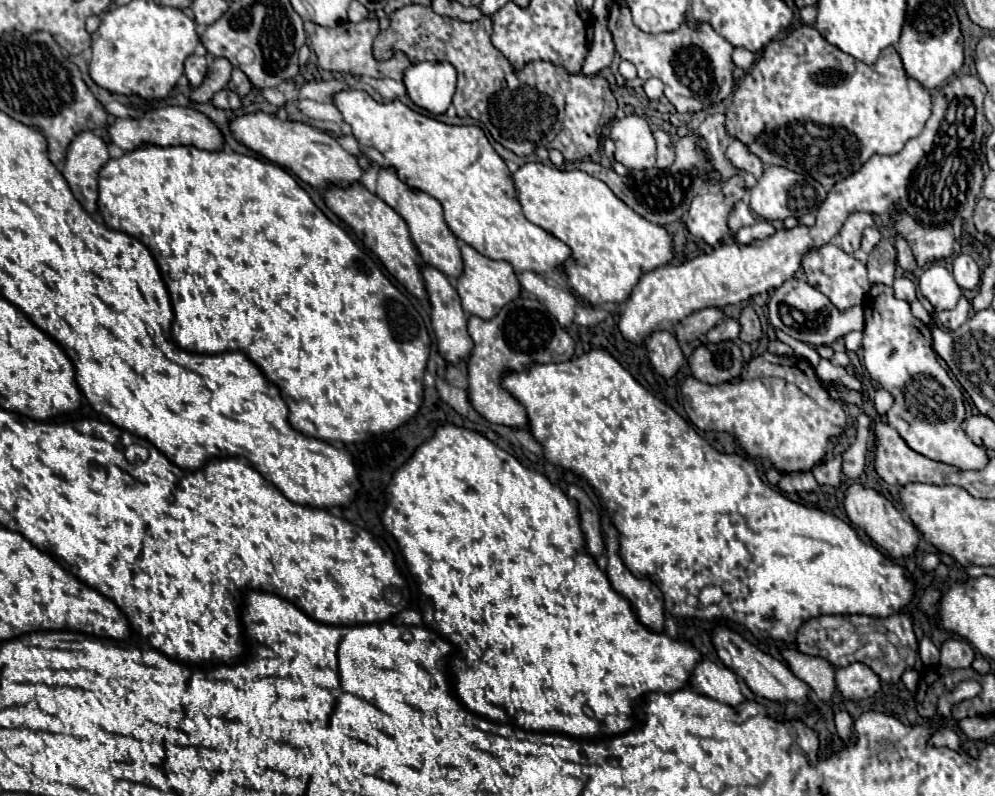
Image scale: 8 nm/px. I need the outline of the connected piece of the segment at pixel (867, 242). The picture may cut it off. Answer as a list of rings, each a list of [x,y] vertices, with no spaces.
[[[871,226],[871,228],[865,228],[863,230],[863,242],[861,242],[861,250],[865,250],[867,254],[873,250],[873,246],[883,238],[883,234],[879,232],[879,228]]]

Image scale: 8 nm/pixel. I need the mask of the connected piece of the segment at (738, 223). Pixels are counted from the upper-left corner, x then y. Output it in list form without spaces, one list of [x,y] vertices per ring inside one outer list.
[[[741,200],[741,202],[735,204],[735,208],[731,210],[731,216],[729,216],[729,228],[731,228],[733,232],[737,232],[739,228],[751,226],[751,224],[755,224],[753,212],[751,212],[747,200]]]

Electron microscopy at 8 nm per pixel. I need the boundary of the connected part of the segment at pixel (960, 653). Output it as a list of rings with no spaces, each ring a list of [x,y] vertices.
[[[951,638],[941,646],[941,660],[939,662],[941,662],[941,666],[955,670],[955,668],[969,668],[973,658],[975,658],[975,652],[967,642]]]

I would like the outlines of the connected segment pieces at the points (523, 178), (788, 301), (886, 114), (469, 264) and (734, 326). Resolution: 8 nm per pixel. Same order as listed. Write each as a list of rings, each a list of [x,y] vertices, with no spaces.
[[[529,162],[513,174],[513,180],[525,218],[573,250],[571,260],[563,266],[563,276],[595,306],[605,302],[623,304],[641,274],[665,266],[675,258],[673,240],[663,226],[633,212],[605,182],[587,172],[567,172],[541,162]]]
[[[789,278],[779,288],[775,288],[767,306],[769,306],[769,322],[775,328],[781,328],[795,340],[813,346],[831,344],[835,338],[841,338],[851,330],[863,330],[865,326],[861,306],[853,306],[847,312],[839,312],[819,290],[811,288],[807,282],[797,278]]]
[[[801,26],[783,40],[773,40],[763,48],[753,68],[737,84],[727,112],[727,132],[747,144],[767,166],[785,166],[807,174],[831,190],[837,182],[855,174],[873,154],[897,154],[909,138],[921,134],[931,116],[931,94],[905,74],[903,62],[893,46],[879,54],[873,66],[841,52],[829,44],[813,26]]]
[[[461,242],[461,256],[463,256],[463,272],[457,278],[457,294],[461,298],[461,306],[467,314],[479,316],[489,320],[491,316],[495,316],[495,312],[499,312],[499,308],[503,308],[503,304],[507,304],[507,300],[513,300],[515,296],[519,296],[521,286],[517,280],[517,274],[513,272],[511,264],[505,260],[491,260],[483,254],[479,254],[473,246]]]
[[[725,318],[713,330],[709,330],[705,338],[707,338],[707,342],[723,342],[723,340],[731,340],[731,338],[735,340],[739,336],[739,330],[741,330],[741,326],[737,320]]]

